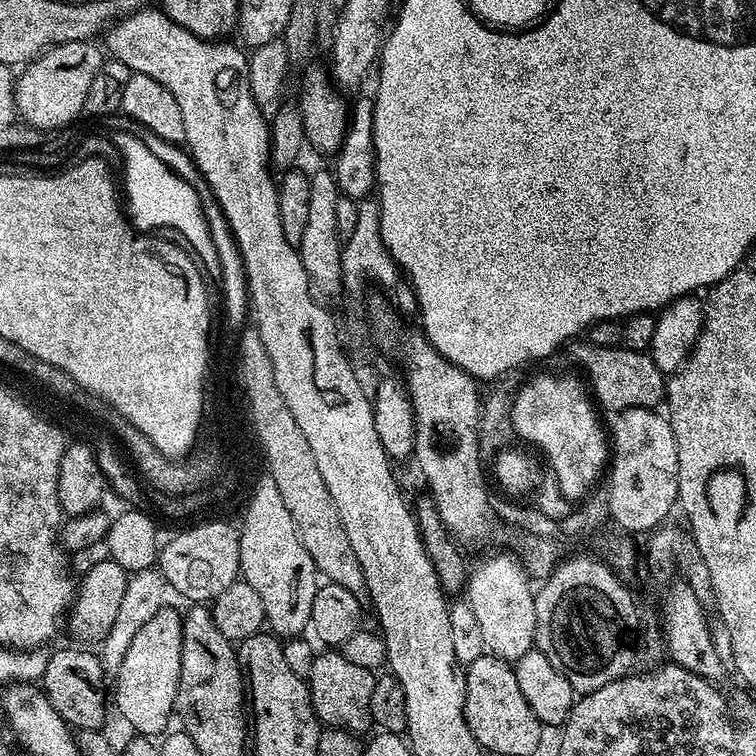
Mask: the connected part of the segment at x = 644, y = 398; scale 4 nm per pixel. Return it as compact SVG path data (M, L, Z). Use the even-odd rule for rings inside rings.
M576 342L571 345L571 359L579 364L586 377L587 387L594 397L595 403L601 408L609 408L612 414L625 412L627 408L657 407L656 403L663 401L666 396L665 373L654 366L652 357L647 351L632 352L623 346L593 344L591 342Z

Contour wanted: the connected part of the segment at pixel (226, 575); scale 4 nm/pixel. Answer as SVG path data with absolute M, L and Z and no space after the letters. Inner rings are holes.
M227 519L206 520L185 527L185 532L170 537L165 544L163 541L158 552L158 571L171 591L173 588L178 595L192 600L188 602L211 602L241 575L240 533L228 523Z

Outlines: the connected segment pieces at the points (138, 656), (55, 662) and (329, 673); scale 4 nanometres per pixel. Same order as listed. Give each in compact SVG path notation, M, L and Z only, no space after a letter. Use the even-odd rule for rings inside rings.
M161 606L134 634L134 642L122 658L122 668L114 678L116 684L116 708L134 728L135 733L149 738L161 735L174 714L178 678L180 677L180 651L182 650L182 616L178 611Z
M60 648L48 657L42 691L69 728L100 730L105 727L103 725L104 683L106 683L106 677L100 665L99 655L95 651L79 652L76 648Z
M285 639L284 653L290 670L306 678L308 692L312 696L312 709L316 712L317 720L329 728L347 728L357 734L364 734L367 728L373 727L368 711L376 676L362 670L362 666L354 666L354 662L346 662L346 658L336 650L324 650L316 660L316 652L312 649L313 641L306 639Z

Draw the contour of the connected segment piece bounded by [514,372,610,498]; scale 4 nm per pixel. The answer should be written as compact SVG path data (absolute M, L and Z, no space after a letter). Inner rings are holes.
M548 372L532 379L528 384L523 383L519 389L522 396L518 398L514 410L515 429L520 430L520 434L526 438L544 444L552 456L564 492L570 496L579 494L584 498L582 490L592 490L598 476L603 475L610 448L605 429L603 432L583 381L578 378L574 382L562 382L557 379L555 372Z

